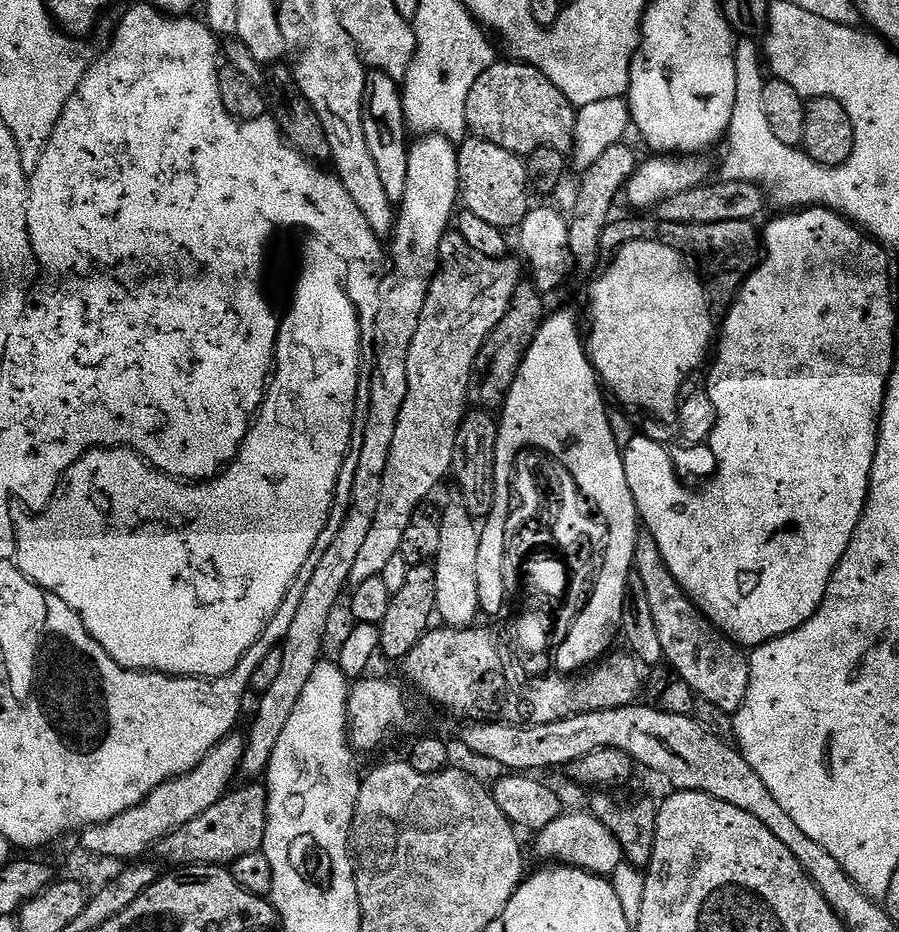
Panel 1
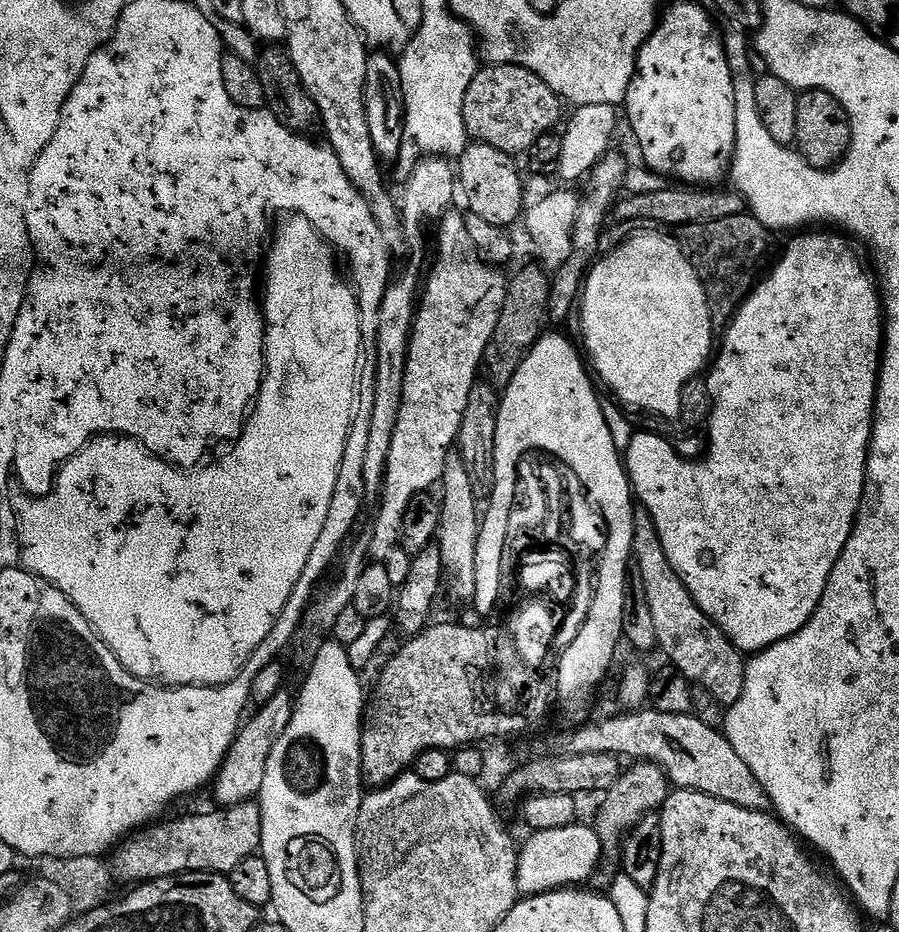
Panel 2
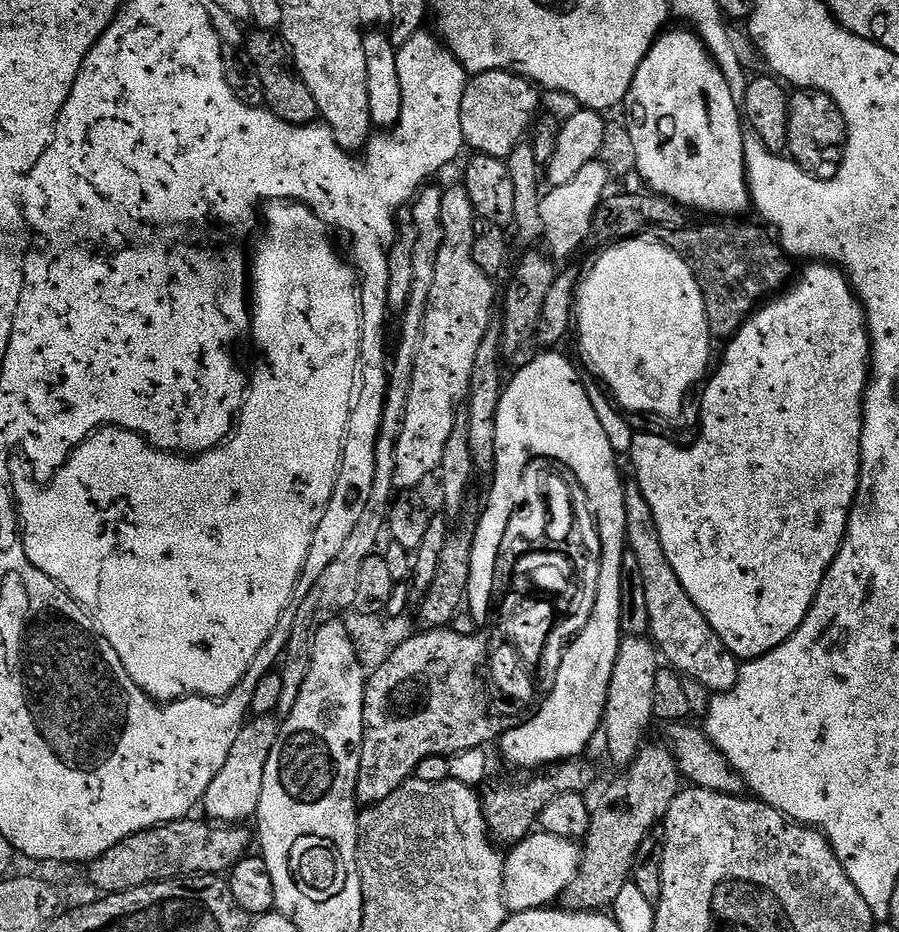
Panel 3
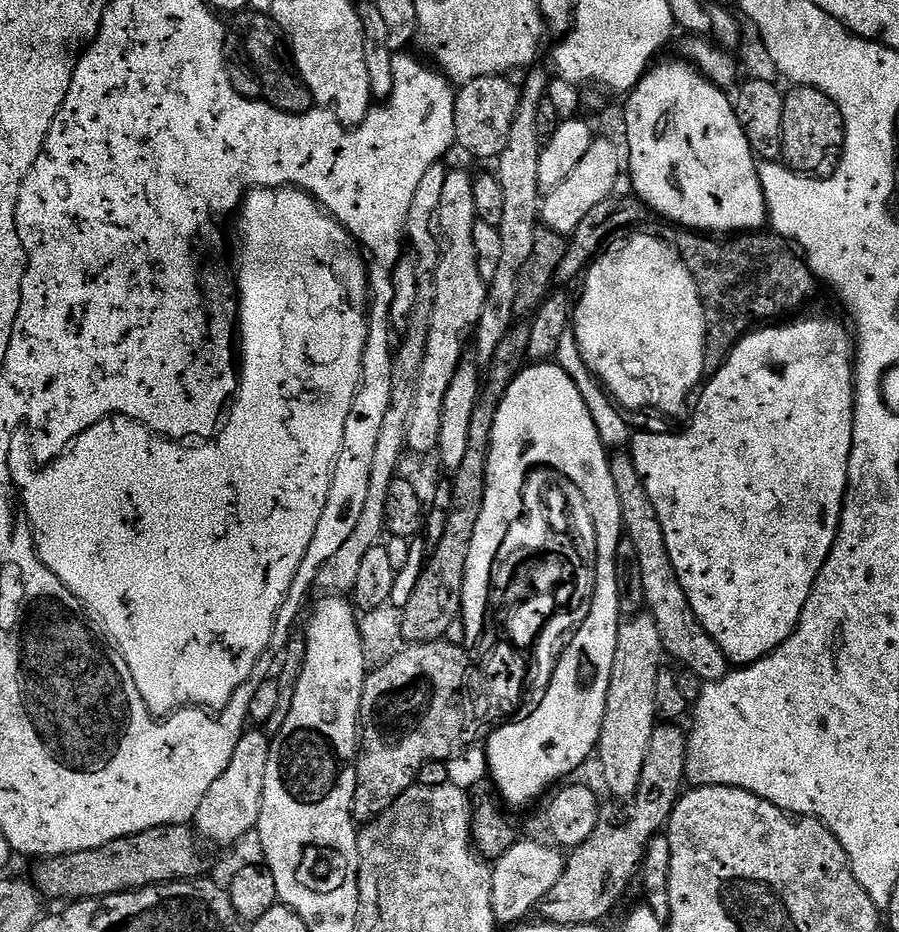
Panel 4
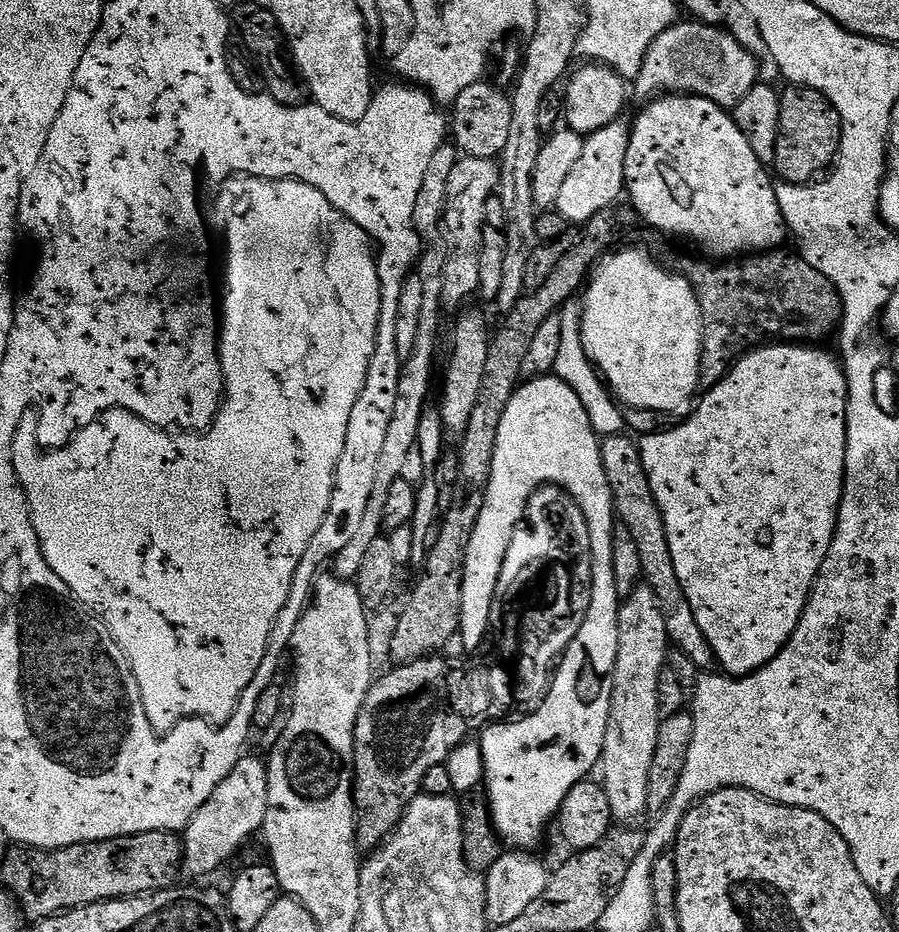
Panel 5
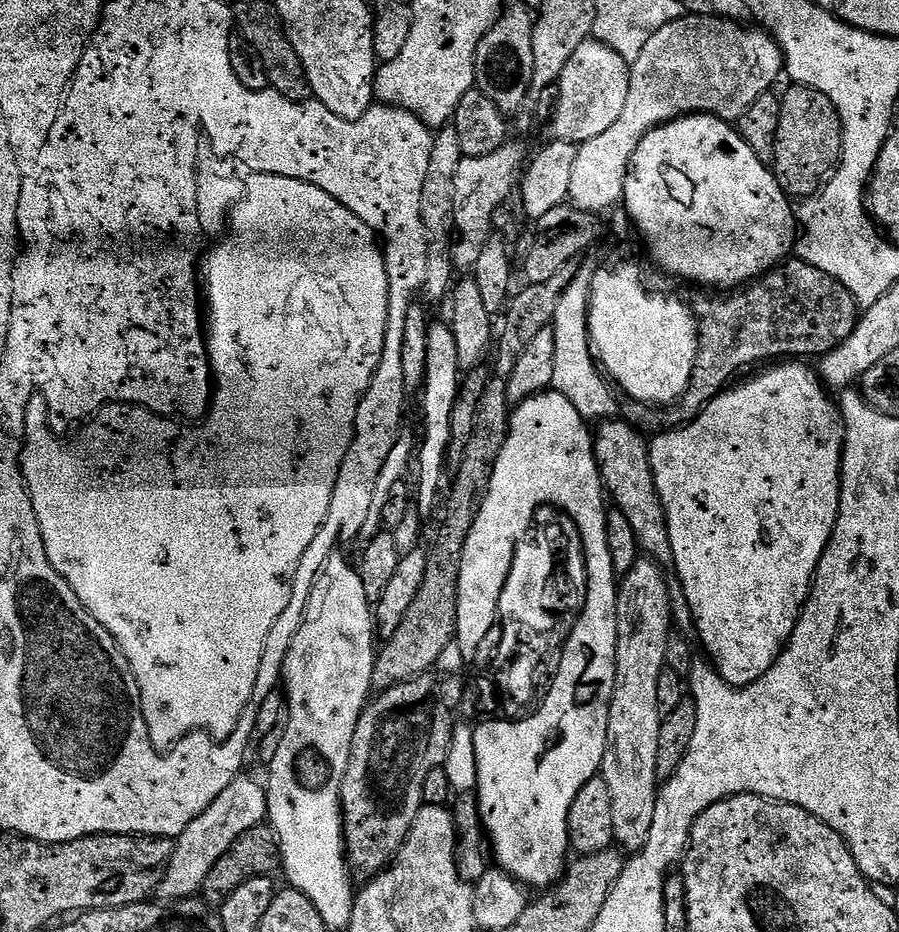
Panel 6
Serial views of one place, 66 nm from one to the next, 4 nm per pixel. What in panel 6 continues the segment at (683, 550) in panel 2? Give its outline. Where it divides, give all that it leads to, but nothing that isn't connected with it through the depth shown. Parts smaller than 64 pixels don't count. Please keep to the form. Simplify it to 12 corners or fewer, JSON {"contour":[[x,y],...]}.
{"contour":[[780,362],[650,440],[671,567],[732,688],[792,637],[842,421]]}

